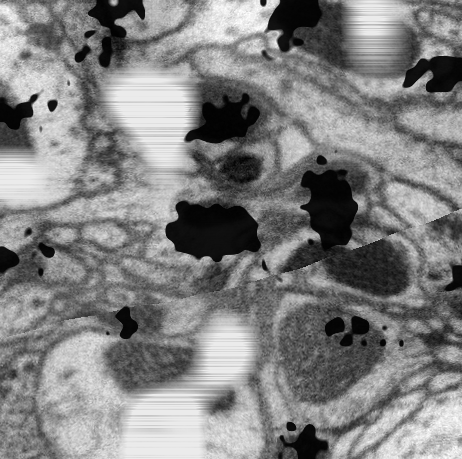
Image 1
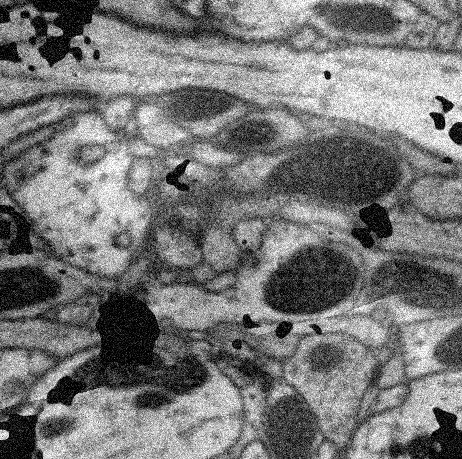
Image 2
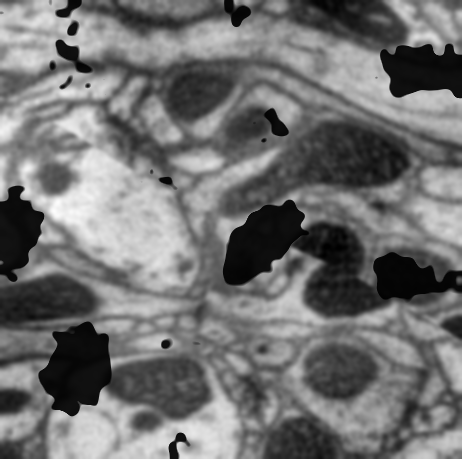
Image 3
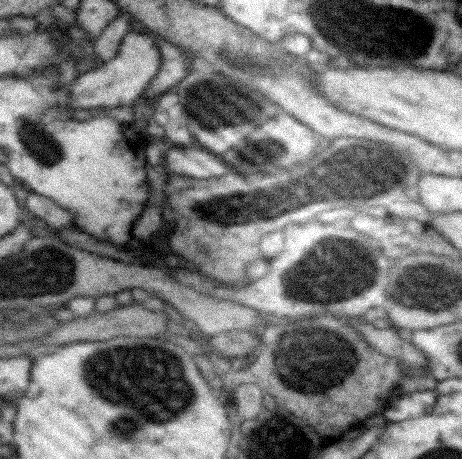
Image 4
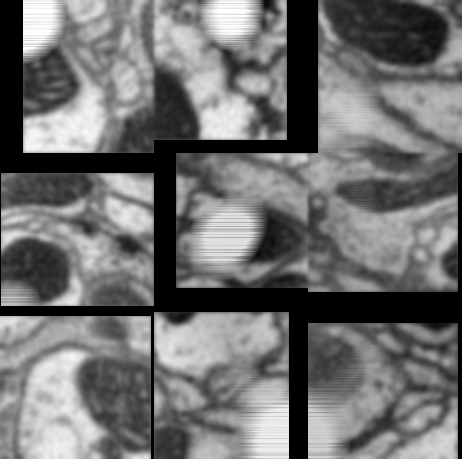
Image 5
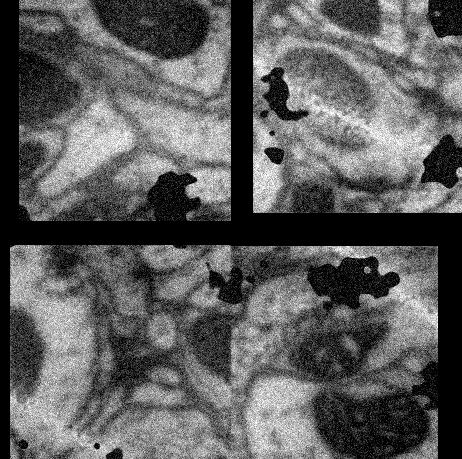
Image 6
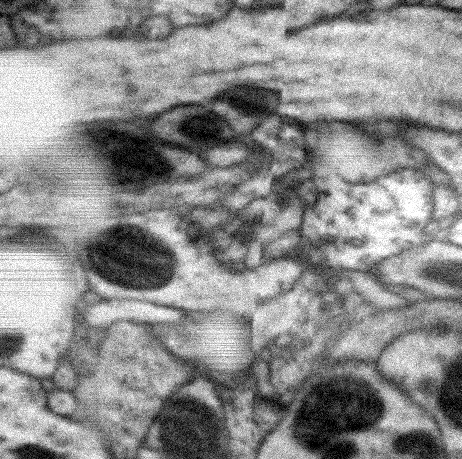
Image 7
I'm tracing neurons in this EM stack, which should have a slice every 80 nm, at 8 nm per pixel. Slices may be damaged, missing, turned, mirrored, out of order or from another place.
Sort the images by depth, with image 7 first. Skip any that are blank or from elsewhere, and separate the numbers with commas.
7, 2, 3, 4, 5, 1, 6

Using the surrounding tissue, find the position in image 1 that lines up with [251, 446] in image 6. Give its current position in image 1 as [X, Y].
[44, 408]

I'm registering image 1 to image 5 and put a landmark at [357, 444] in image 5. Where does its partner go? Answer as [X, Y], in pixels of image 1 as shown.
[369, 419]

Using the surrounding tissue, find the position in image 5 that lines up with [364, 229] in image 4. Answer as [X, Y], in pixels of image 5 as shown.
[55, 233]

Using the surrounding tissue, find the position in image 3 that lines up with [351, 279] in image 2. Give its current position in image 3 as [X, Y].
[356, 256]

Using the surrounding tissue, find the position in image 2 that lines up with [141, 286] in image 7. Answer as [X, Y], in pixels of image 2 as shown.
[299, 308]

